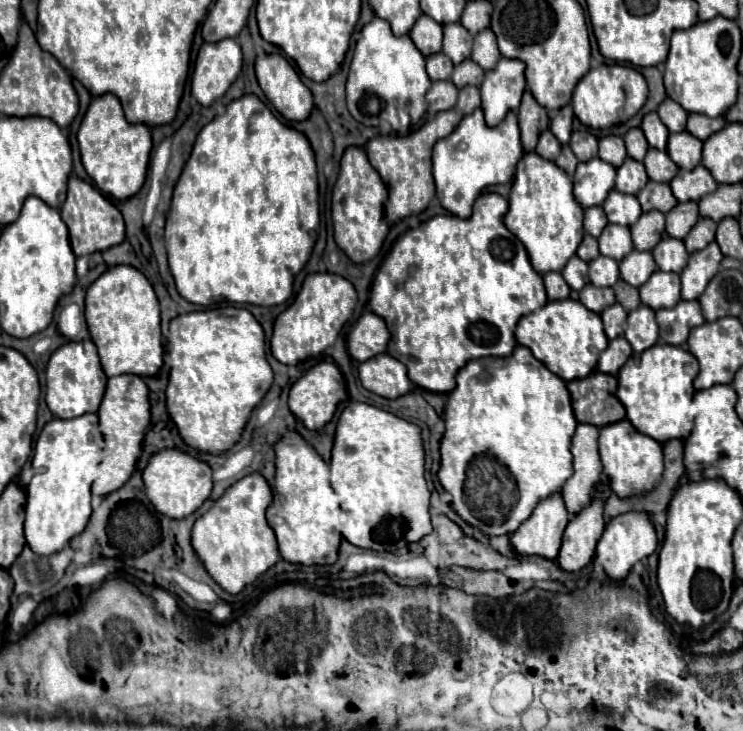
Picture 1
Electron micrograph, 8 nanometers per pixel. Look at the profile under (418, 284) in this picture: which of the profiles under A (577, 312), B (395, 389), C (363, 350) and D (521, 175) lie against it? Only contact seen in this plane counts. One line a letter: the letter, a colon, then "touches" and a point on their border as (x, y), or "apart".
A: touches (531, 312)
B: touches (404, 366)
C: touches (385, 323)
D: touches (519, 240)

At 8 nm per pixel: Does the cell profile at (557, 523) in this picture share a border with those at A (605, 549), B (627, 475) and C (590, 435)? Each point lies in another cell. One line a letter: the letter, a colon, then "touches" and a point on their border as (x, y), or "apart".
A: apart
B: apart
C: touches (564, 505)

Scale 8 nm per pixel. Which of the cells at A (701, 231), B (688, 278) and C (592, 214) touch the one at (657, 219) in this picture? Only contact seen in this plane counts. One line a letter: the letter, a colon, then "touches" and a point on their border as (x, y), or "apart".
A: apart
B: apart
C: apart

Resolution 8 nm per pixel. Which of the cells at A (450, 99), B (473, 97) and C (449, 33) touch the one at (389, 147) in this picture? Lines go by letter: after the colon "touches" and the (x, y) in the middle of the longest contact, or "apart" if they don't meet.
A: touches (441, 110)
B: touches (458, 111)
C: apart

